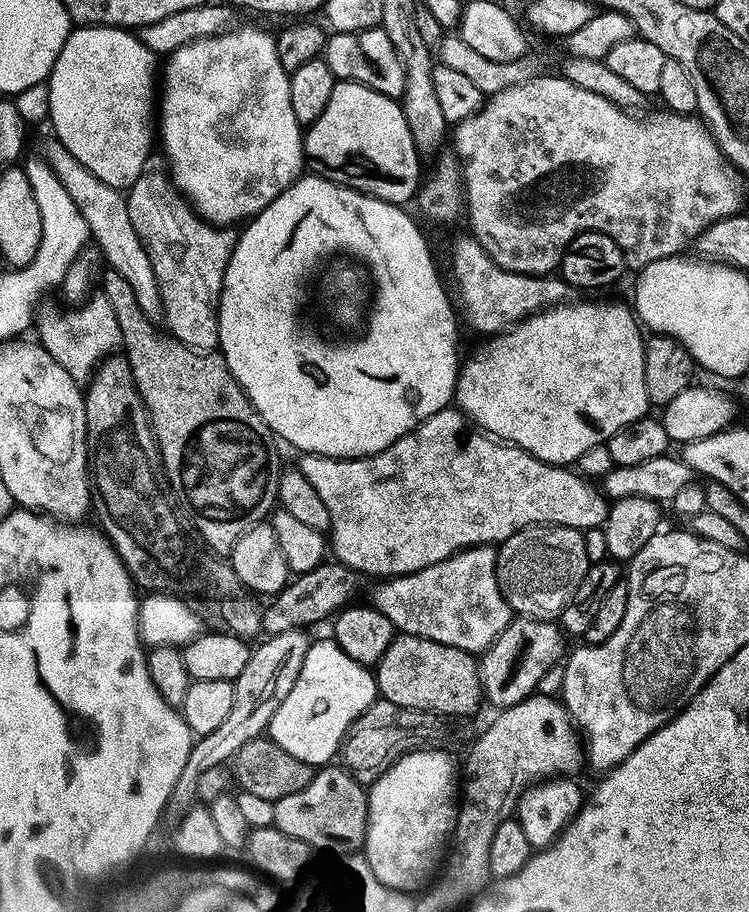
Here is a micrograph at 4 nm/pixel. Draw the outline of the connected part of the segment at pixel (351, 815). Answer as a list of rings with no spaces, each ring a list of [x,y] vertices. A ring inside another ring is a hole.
[[[335,770],[317,775],[304,792],[269,800],[271,831],[287,836],[307,836],[320,846],[344,846],[357,834],[360,826],[360,798],[353,781]]]

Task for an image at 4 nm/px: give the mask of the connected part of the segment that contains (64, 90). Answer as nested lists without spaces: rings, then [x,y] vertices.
[[[80,30],[73,35],[72,41],[66,46],[66,50],[62,54],[62,62],[56,67],[54,83],[52,84],[52,93],[54,94],[54,110],[52,111],[52,119],[50,121],[56,133],[62,138],[62,142],[66,142],[66,146],[70,146],[70,154],[74,154],[74,158],[78,158],[78,162],[82,162],[82,166],[86,166],[92,171],[99,180],[106,182],[106,186],[110,186],[110,190],[126,194],[138,182],[138,178],[142,174],[145,167],[146,158],[154,148],[154,93],[158,88],[158,60],[155,55],[141,46],[135,39],[127,40],[127,35],[121,34],[116,30]]]

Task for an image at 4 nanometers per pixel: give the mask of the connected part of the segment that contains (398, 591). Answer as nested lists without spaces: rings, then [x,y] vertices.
[[[449,550],[436,557],[431,564],[423,564],[418,566],[414,570],[406,570],[406,574],[398,574],[397,576],[391,576],[385,580],[364,582],[357,589],[354,600],[357,604],[359,611],[373,612],[378,614],[382,618],[386,618],[390,622],[394,622],[397,633],[405,636],[425,636],[426,638],[438,638],[439,640],[445,640],[448,644],[457,644],[462,646],[466,650],[471,652],[478,652],[481,654],[487,654],[492,651],[494,645],[502,638],[502,634],[506,634],[506,630],[509,626],[516,621],[518,615],[518,606],[511,595],[509,595],[507,588],[504,587],[499,575],[495,571],[492,572],[488,569],[488,564],[479,556],[476,552],[456,552],[460,550]]]

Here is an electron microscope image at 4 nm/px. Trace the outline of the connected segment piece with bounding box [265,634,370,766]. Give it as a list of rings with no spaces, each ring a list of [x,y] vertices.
[[[328,634],[318,638],[316,636],[297,668],[287,695],[284,695],[266,723],[267,743],[282,754],[290,754],[290,758],[302,758],[302,762],[313,766],[319,765],[319,760],[327,761],[331,757],[338,734],[342,734],[352,715],[363,707],[365,700],[369,699],[368,680],[364,676],[367,676],[365,669],[350,662],[350,658],[346,658],[335,635]]]

